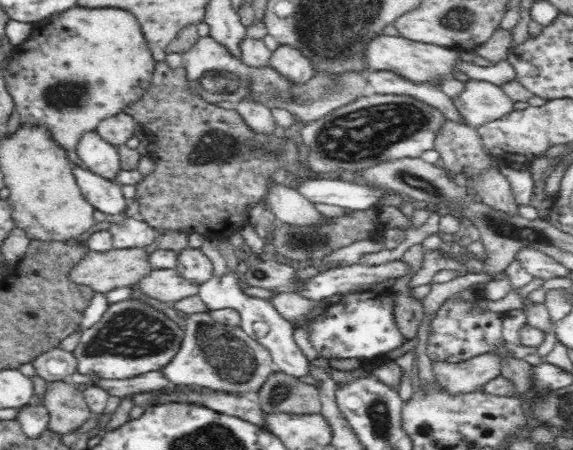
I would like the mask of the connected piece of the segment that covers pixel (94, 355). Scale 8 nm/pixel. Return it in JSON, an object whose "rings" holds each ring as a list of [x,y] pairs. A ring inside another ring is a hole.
{"rings":[[[128,299],[114,303],[108,307],[98,323],[94,323],[86,331],[82,331],[80,343],[72,352],[78,360],[76,372],[82,373],[82,375],[93,374],[98,378],[123,380],[138,377],[148,371],[158,371],[158,367],[164,367],[166,363],[170,363],[170,359],[174,359],[174,355],[179,351],[178,347],[181,347],[184,335],[185,331],[182,331],[176,322],[142,300]]]}

